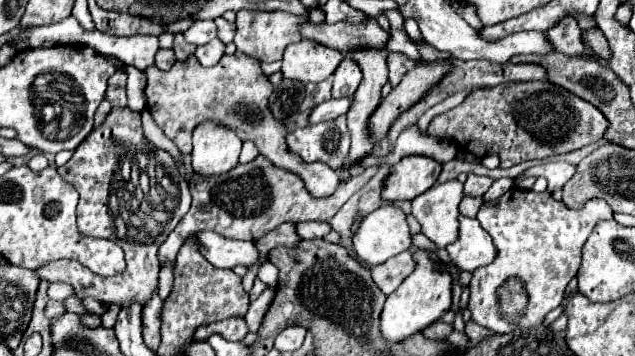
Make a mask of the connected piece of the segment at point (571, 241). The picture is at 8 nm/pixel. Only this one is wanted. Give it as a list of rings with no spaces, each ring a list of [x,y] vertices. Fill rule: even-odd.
[[[519,187],[509,189],[505,195],[501,195],[495,201],[485,201],[477,213],[477,221],[481,223],[481,227],[491,235],[495,249],[497,249],[497,257],[493,263],[475,269],[473,271],[473,279],[469,283],[471,287],[471,297],[469,297],[469,311],[475,323],[483,325],[485,329],[493,331],[493,333],[509,333],[517,327],[535,327],[543,321],[545,313],[549,313],[551,309],[559,307],[563,301],[563,293],[567,283],[575,277],[575,271],[579,269],[579,259],[581,259],[581,247],[587,241],[587,237],[591,235],[591,231],[595,229],[595,225],[603,219],[613,219],[613,211],[611,207],[603,201],[603,199],[591,199],[583,205],[583,209],[579,211],[571,211],[563,201],[555,201],[551,197],[549,191],[545,193],[535,193],[535,191],[525,191]],[[509,279],[517,279],[525,285],[527,291],[527,307],[525,313],[517,319],[507,319],[505,315],[501,315],[499,311],[499,287],[509,281]]]

